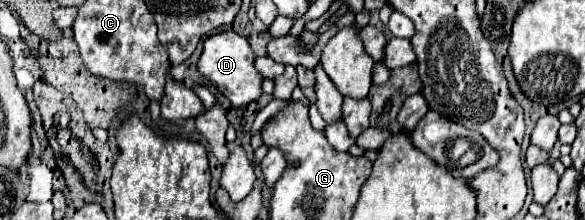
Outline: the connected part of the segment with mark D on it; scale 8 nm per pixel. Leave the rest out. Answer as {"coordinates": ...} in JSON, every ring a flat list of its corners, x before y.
{"coordinates":[[227,30,227,32,219,32,215,36,209,36,203,44,203,54,201,54,201,60,197,64,197,70,199,74,203,74,205,78,209,78,219,92,223,92,231,104,235,108,239,106,245,106,249,102,255,102,259,100,261,96,261,82,263,82,263,76,261,72,257,72,255,68,255,54,253,54,253,48,251,44,247,42,247,38,239,36,237,32,233,30]]}

